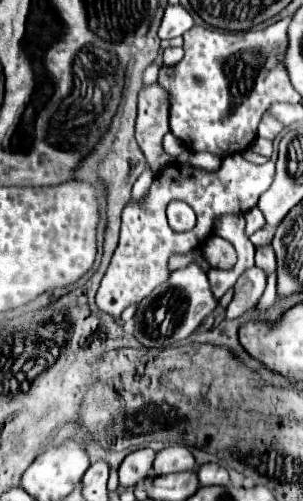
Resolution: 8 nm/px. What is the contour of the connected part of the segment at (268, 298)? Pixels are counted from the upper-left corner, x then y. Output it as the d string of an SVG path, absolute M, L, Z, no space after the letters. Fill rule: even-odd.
M273 272L267 277L267 285L265 291L258 302L257 309L259 311L269 309L274 304L276 300L276 290L277 274L276 272Z

